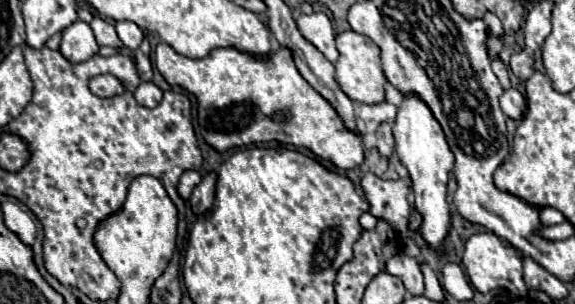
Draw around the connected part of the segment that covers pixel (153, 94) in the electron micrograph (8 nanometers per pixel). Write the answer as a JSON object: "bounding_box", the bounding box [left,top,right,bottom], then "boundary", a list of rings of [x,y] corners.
{"bounding_box":[135,83,163,107],"boundary":[[[141,83],[135,91],[135,99],[145,107],[157,107],[163,99],[163,91],[155,83]]]}

